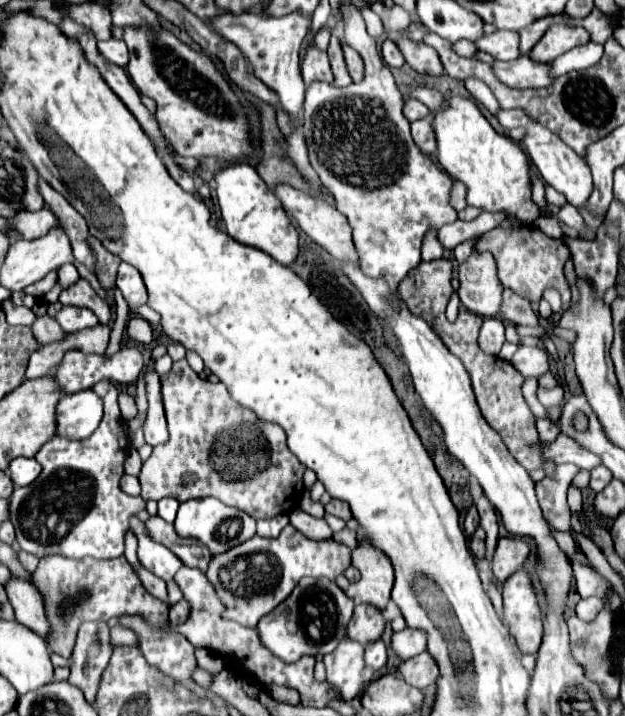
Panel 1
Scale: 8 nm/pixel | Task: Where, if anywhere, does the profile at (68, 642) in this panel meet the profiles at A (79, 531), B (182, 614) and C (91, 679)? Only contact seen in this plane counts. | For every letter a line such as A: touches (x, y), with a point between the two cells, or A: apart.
A: touches (81, 557)
B: touches (167, 613)
C: touches (79, 627)

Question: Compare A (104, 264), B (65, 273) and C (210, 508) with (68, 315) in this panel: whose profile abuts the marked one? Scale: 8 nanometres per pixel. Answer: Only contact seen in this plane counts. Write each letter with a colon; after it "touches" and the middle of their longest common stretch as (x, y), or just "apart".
A: apart
B: apart
C: apart

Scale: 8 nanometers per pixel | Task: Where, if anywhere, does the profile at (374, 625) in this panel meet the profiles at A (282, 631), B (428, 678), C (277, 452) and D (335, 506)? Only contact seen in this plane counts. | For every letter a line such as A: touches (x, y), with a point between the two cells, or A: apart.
A: touches (350, 619)
B: apart
C: apart
D: apart

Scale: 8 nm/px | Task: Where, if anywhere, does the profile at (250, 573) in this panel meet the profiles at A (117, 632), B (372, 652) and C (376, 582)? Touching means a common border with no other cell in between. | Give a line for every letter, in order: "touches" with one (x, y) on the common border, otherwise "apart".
A: apart
B: apart
C: touches (350, 556)

